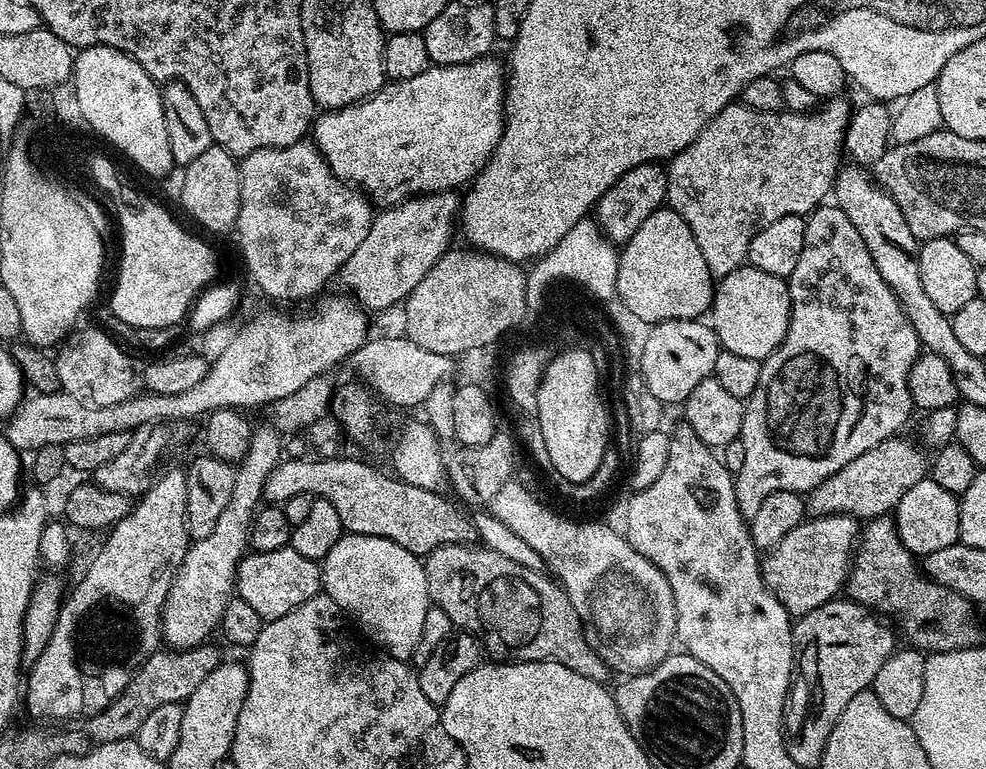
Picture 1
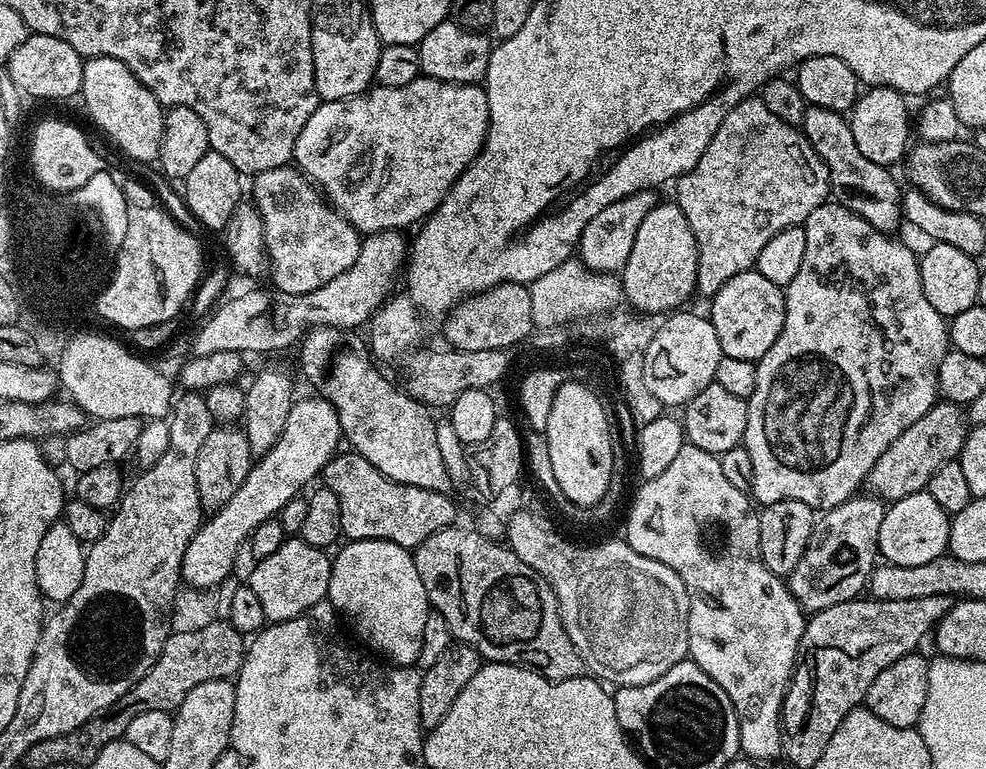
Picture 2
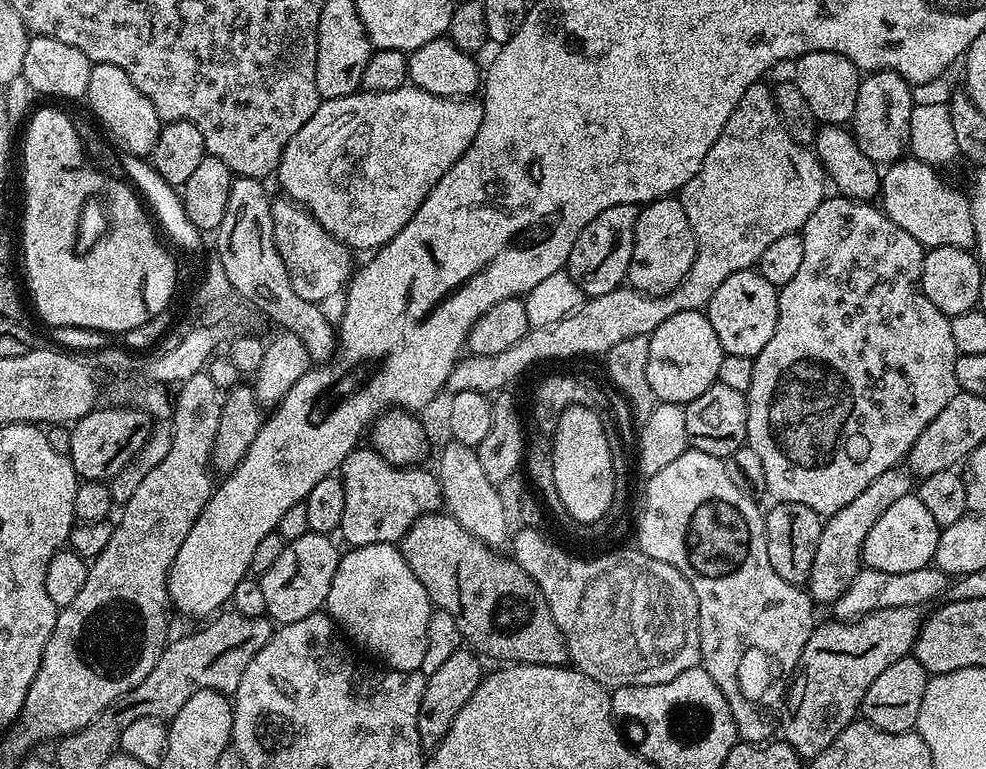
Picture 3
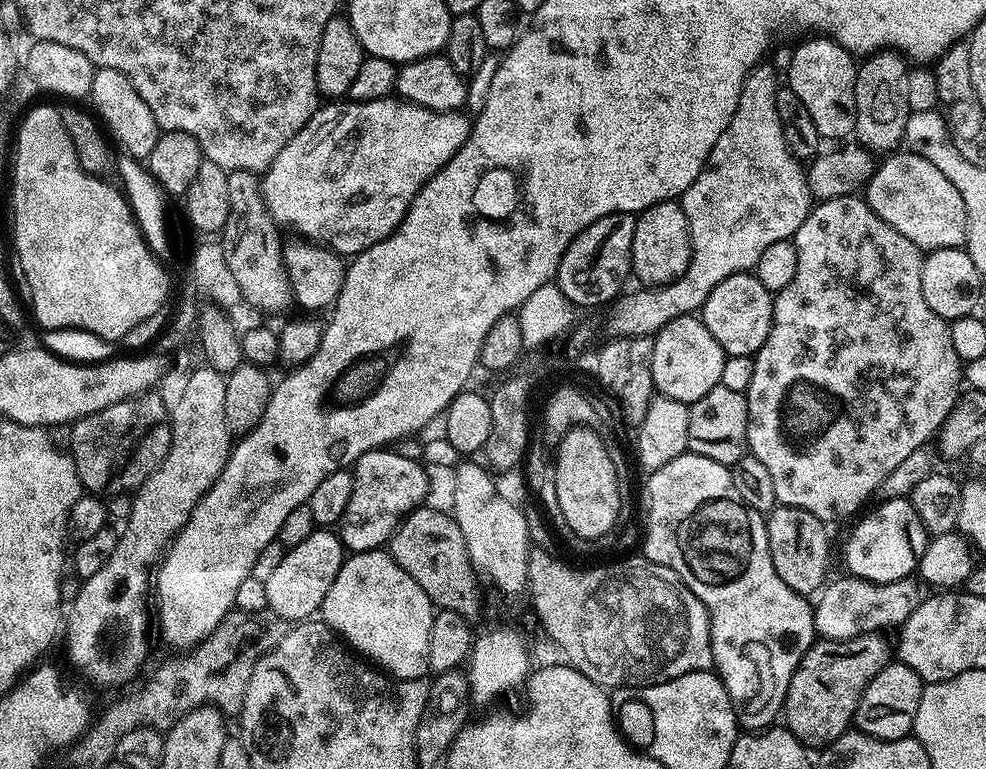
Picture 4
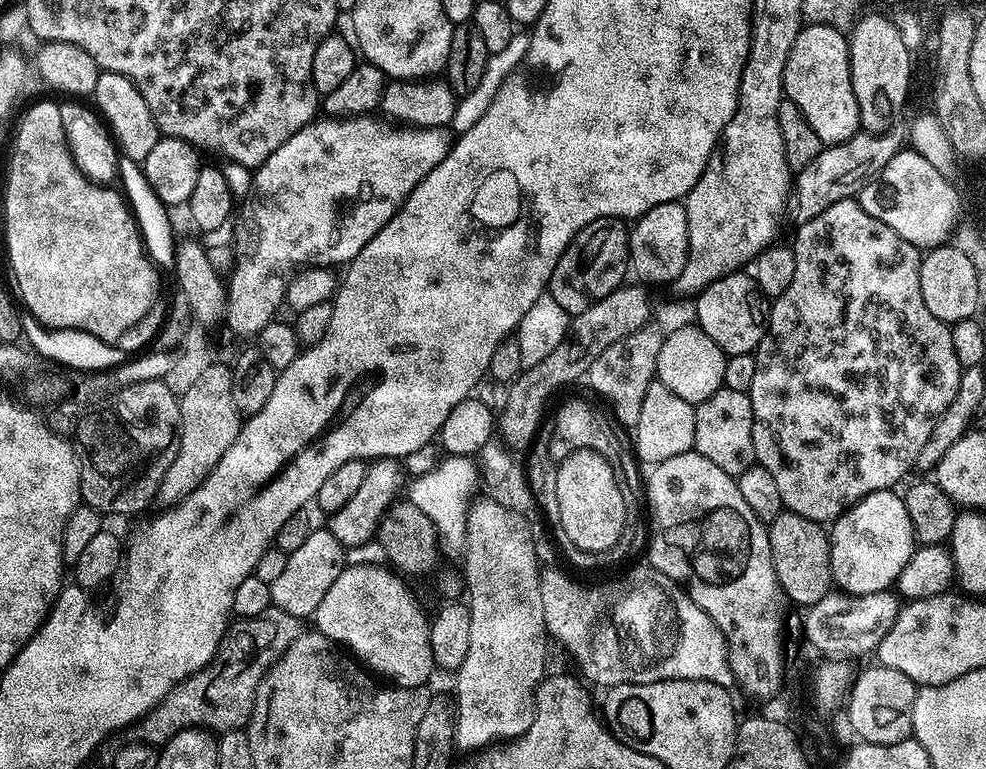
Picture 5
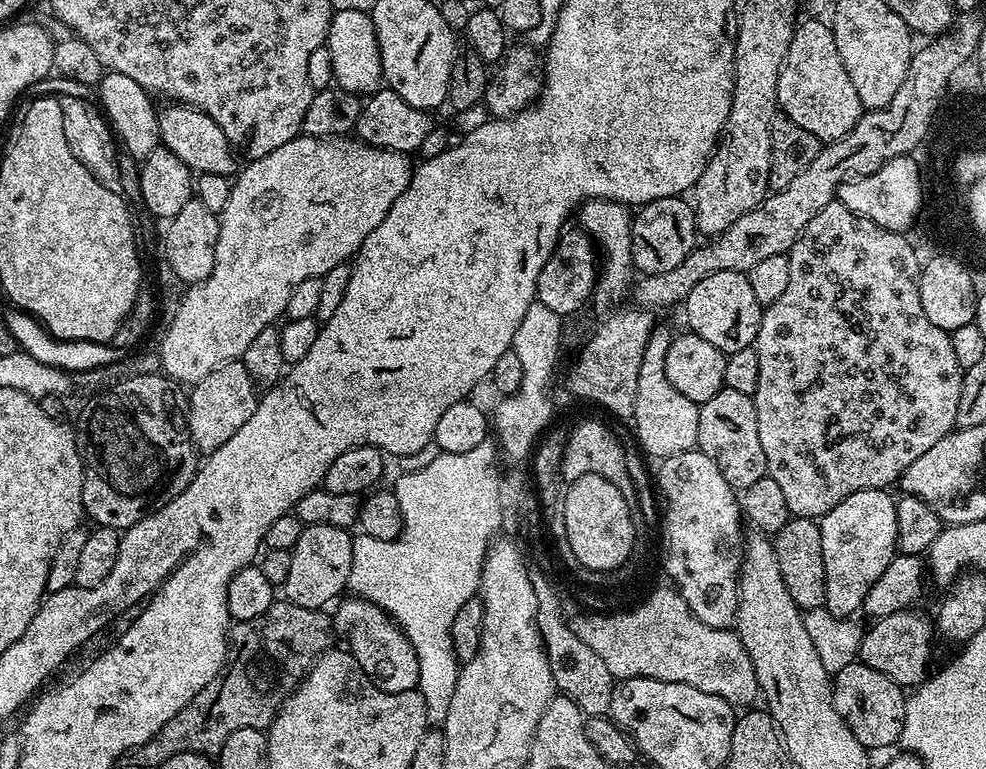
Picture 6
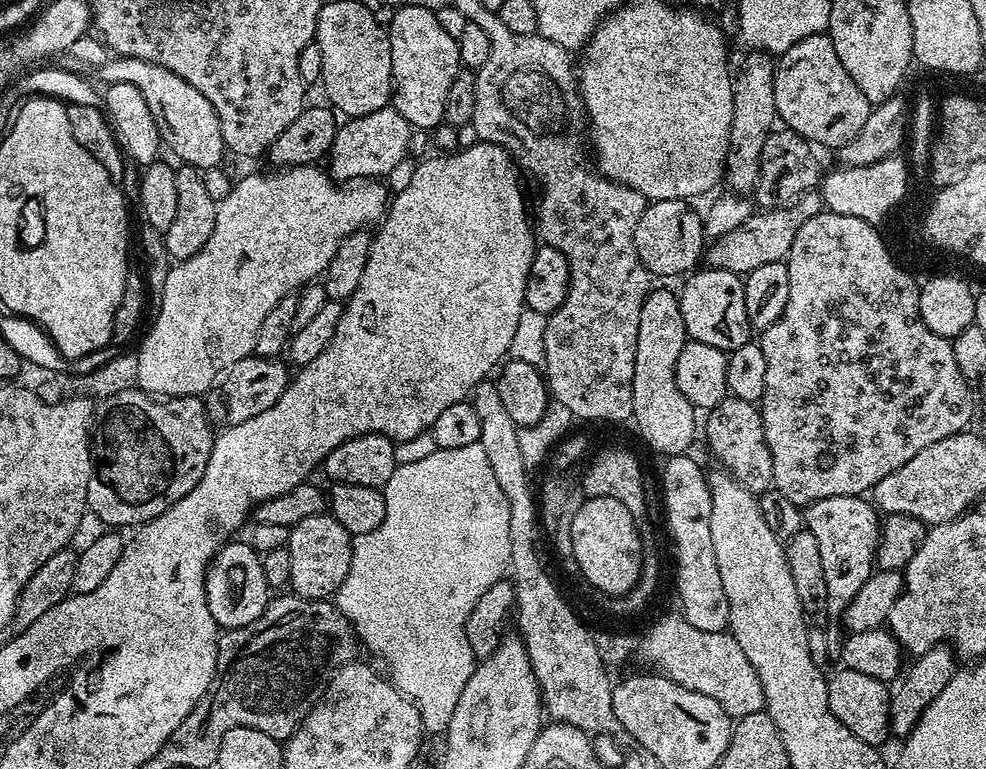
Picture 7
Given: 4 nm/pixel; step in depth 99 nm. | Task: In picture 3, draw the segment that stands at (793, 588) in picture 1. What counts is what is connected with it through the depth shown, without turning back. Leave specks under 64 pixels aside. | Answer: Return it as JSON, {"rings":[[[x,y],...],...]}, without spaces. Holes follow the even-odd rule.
{"rings":[[[895,468],[884,471],[870,486],[862,490],[854,501],[848,502],[842,510],[827,517],[820,530],[818,548],[815,551],[808,579],[808,592],[815,603],[835,603],[836,599],[849,588],[850,582],[862,567],[863,548],[871,527],[882,518],[882,514],[894,502],[909,495],[913,486],[913,477],[905,469]]]}

